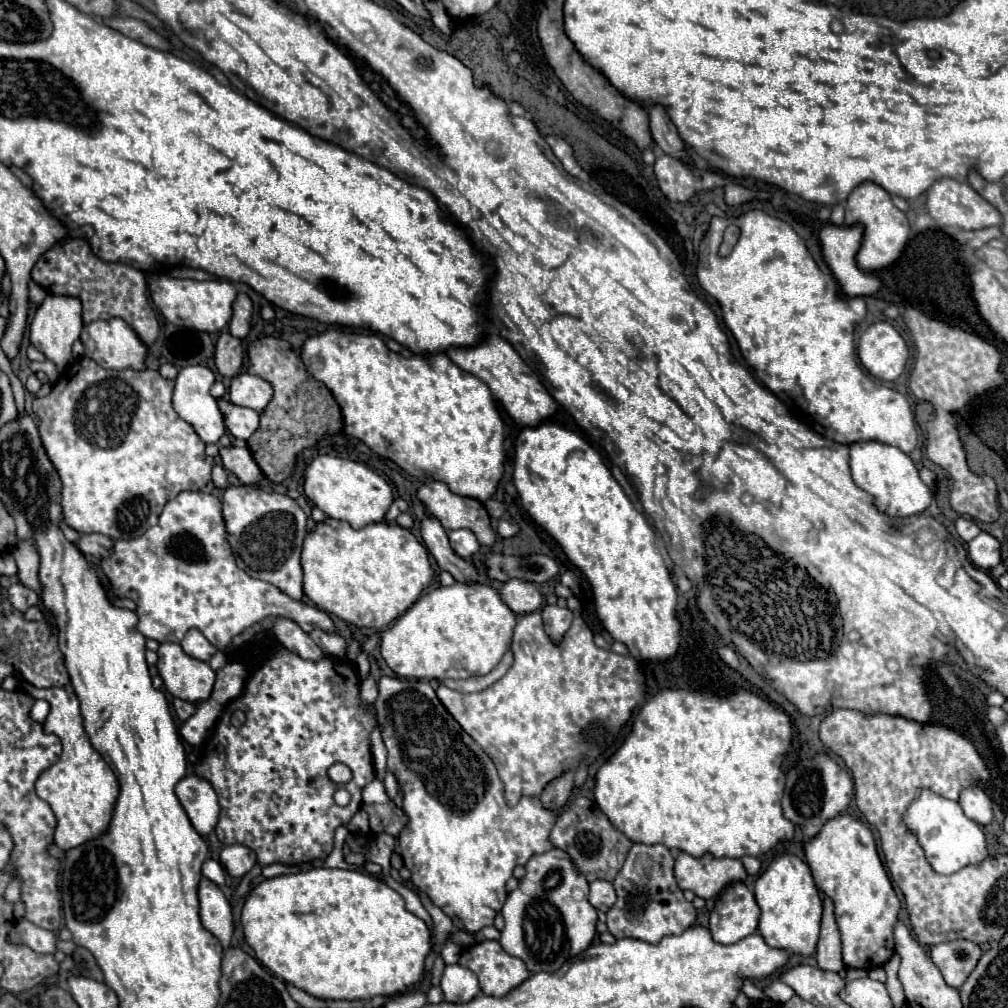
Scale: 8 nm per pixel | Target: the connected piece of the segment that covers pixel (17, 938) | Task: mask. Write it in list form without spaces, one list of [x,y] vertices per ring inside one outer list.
[[[22,918],[14,924],[14,928],[8,934],[8,940],[12,944],[26,944],[28,948],[32,948],[34,952],[40,952],[40,954],[56,952],[56,934],[34,926],[26,918]]]

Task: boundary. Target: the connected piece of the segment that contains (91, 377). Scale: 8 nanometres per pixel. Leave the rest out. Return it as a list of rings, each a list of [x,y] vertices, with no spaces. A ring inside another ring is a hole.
[[[82,356],[64,370],[52,392],[34,400],[32,414],[38,416],[38,430],[48,458],[62,480],[64,522],[80,534],[104,534],[112,540],[130,540],[156,526],[166,502],[184,490],[202,490],[210,482],[214,458],[204,452],[206,444],[184,422],[172,406],[174,382],[156,370],[106,370],[92,358]]]

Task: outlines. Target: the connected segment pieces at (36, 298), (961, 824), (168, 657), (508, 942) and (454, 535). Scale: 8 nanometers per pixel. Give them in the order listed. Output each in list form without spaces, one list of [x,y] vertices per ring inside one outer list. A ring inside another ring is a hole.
[[[30,280],[30,282],[28,282],[28,288],[30,288],[30,304],[38,306],[38,304],[44,300],[46,290],[44,290],[40,284],[36,284],[34,280]]]
[[[922,790],[904,814],[906,826],[918,836],[926,852],[926,860],[938,874],[954,874],[968,864],[980,864],[988,858],[988,844],[982,828],[964,816],[958,802],[942,798],[930,790]]]
[[[160,644],[158,648],[158,672],[166,690],[186,702],[204,702],[212,694],[216,672],[210,664],[190,658],[180,644]]]
[[[556,848],[530,858],[530,862],[526,864],[526,876],[520,880],[518,888],[508,894],[502,906],[502,916],[506,922],[500,938],[502,948],[508,954],[520,958],[532,974],[560,970],[562,964],[568,962],[568,958],[584,952],[596,938],[596,910],[588,902],[588,882],[574,868],[568,854]]]
[[[450,530],[448,538],[450,538],[452,550],[462,558],[474,556],[478,552],[478,548],[480,548],[476,536],[470,530]]]

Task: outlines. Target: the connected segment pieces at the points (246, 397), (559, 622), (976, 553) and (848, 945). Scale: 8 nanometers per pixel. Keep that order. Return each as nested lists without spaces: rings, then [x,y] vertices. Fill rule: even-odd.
[[[242,372],[232,380],[228,388],[228,398],[236,406],[246,406],[256,412],[264,412],[264,408],[272,400],[272,384],[260,376]]]
[[[546,604],[540,614],[544,618],[544,630],[554,642],[558,642],[562,638],[562,634],[570,628],[572,618],[574,618],[568,608],[560,608],[554,604]]]
[[[980,532],[970,544],[968,544],[968,556],[974,562],[974,566],[982,570],[990,570],[1000,564],[1000,542],[988,534]]]
[[[848,814],[828,820],[818,836],[804,846],[806,860],[818,890],[834,902],[836,922],[842,934],[842,962],[846,968],[882,968],[894,954],[894,926],[900,900],[880,862],[874,836],[866,824]]]

